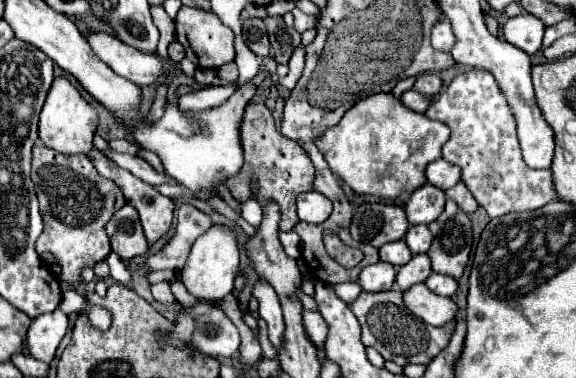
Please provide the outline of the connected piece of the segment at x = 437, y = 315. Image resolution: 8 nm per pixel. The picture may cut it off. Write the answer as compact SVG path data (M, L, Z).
M417 283L409 287L403 293L403 303L413 315L417 315L419 319L423 319L433 327L441 327L447 321L455 319L457 315L457 305L453 303L453 299L435 295L425 287L425 283Z

